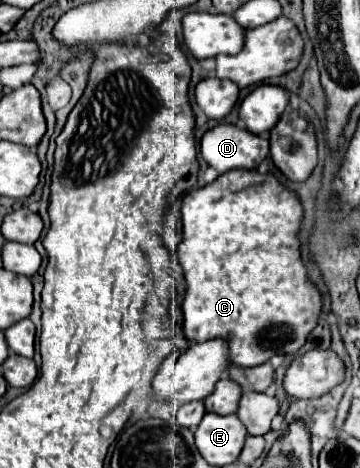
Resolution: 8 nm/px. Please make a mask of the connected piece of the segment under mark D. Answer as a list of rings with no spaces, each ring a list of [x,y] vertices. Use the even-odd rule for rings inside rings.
[[[221,123],[203,135],[201,155],[219,173],[255,169],[269,155],[269,139],[239,125]]]

